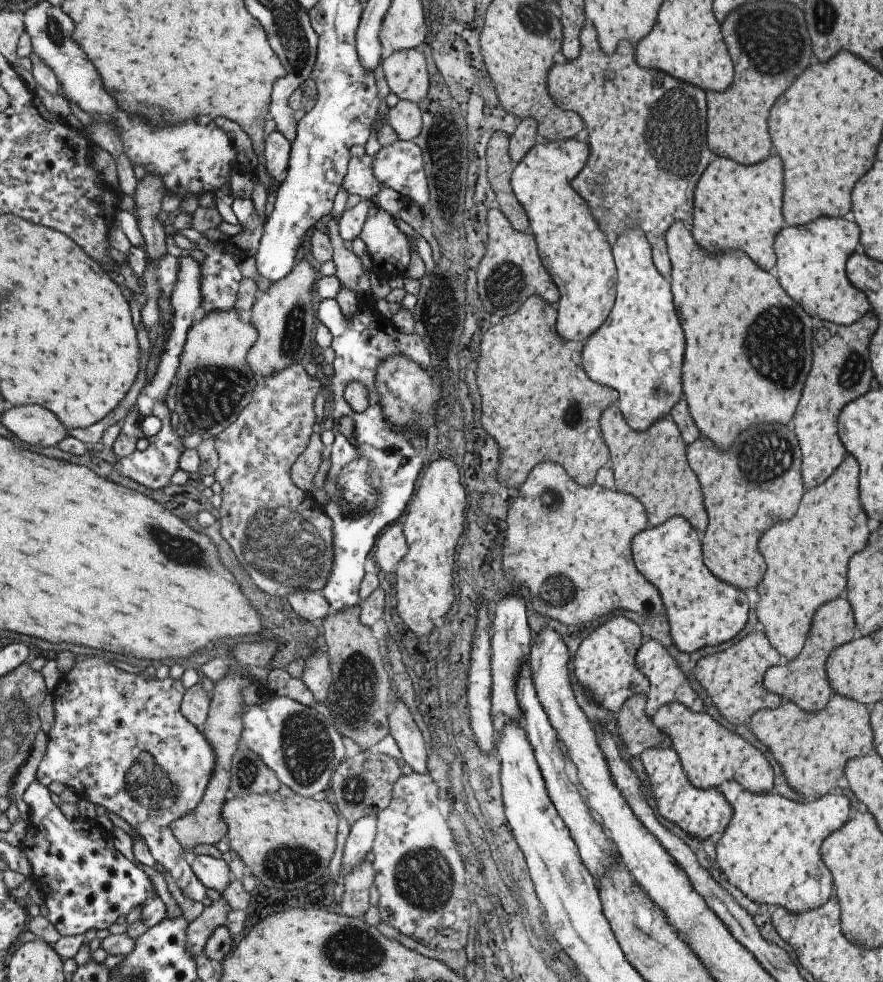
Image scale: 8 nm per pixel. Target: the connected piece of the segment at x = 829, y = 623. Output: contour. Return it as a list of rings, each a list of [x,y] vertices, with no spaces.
[[[837,598],[833,602],[827,602],[825,606],[817,608],[813,622],[811,622],[811,628],[807,632],[807,640],[805,640],[799,656],[785,666],[783,666],[782,661],[765,670],[762,679],[765,690],[773,692],[781,698],[791,700],[793,704],[797,704],[805,712],[823,710],[823,706],[831,698],[831,690],[829,690],[829,684],[825,678],[825,666],[823,666],[825,658],[835,646],[841,646],[843,642],[849,642],[849,640],[853,640],[853,614],[851,614],[847,600]]]

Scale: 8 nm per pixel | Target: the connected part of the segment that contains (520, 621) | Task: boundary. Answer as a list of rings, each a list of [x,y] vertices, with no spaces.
[[[507,594],[505,600],[499,600],[493,606],[493,618],[490,627],[490,715],[492,727],[500,732],[505,725],[517,721],[522,724],[522,712],[516,699],[516,682],[521,665],[528,660],[533,632],[525,619],[523,599],[518,595]]]

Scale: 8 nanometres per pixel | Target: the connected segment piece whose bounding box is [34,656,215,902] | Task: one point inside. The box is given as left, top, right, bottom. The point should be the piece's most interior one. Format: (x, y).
(119, 740)

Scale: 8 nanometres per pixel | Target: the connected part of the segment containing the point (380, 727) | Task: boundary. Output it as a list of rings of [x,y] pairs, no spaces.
[[[359,606],[351,607],[337,612],[331,612],[320,623],[318,623],[321,638],[320,641],[326,644],[328,655],[328,667],[332,672],[330,690],[326,696],[326,706],[330,710],[331,721],[335,730],[341,737],[350,738],[357,744],[361,751],[371,751],[375,744],[389,734],[388,713],[389,713],[389,676],[387,669],[389,664],[384,661],[384,656],[379,652],[379,644],[371,635],[369,627],[363,626],[358,619]]]

